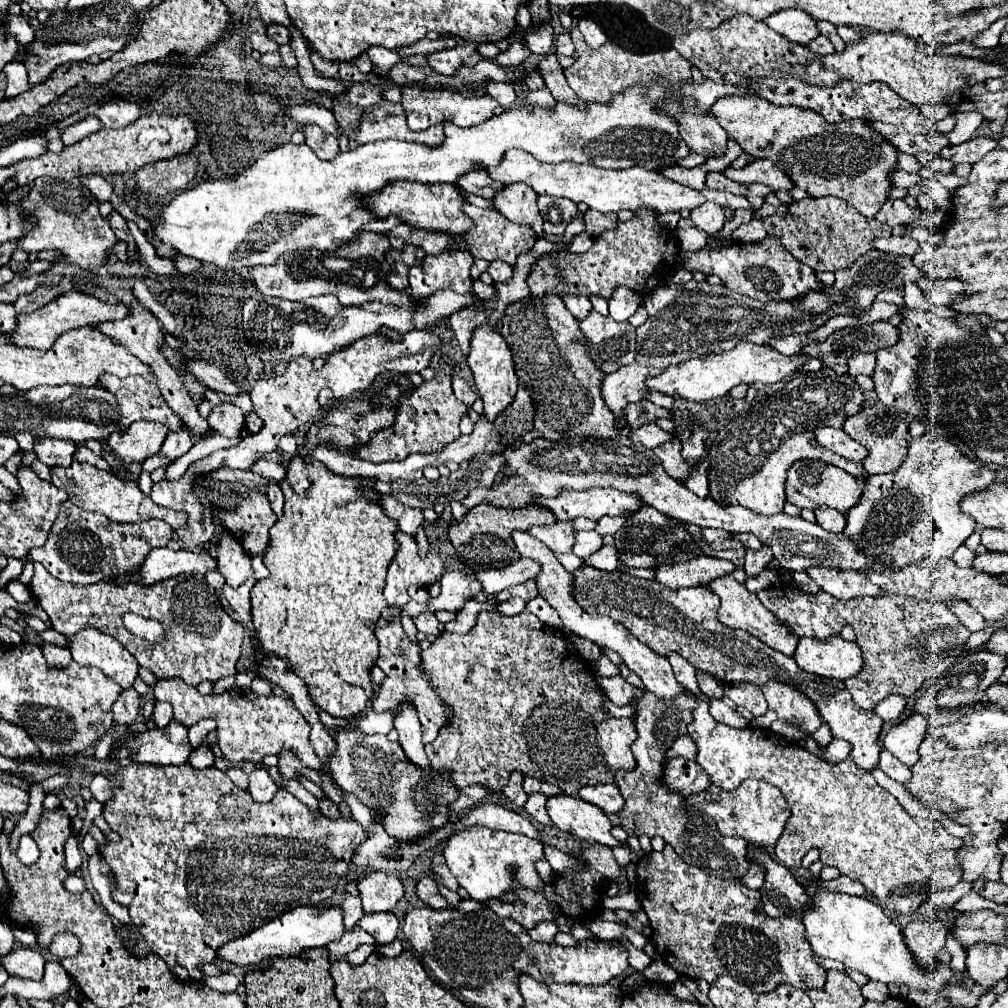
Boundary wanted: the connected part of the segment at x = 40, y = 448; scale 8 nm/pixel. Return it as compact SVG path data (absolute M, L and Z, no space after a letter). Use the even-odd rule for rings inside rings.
M39 440L35 442L35 454L37 458L47 466L69 466L73 452L75 452L73 440Z

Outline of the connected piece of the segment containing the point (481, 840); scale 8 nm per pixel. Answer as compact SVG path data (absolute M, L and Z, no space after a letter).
M473 826L453 834L447 840L443 856L451 874L459 880L459 886L465 888L473 900L487 902L491 898L499 898L505 892L511 892L513 884L519 884L533 892L543 892L543 888L547 886L535 868L535 862L545 860L543 842L531 840L523 834L489 830L485 826Z

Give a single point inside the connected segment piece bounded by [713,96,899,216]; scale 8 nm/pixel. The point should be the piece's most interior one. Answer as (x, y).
(850, 160)

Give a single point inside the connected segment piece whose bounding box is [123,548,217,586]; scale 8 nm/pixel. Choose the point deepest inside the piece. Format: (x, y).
(162, 563)

